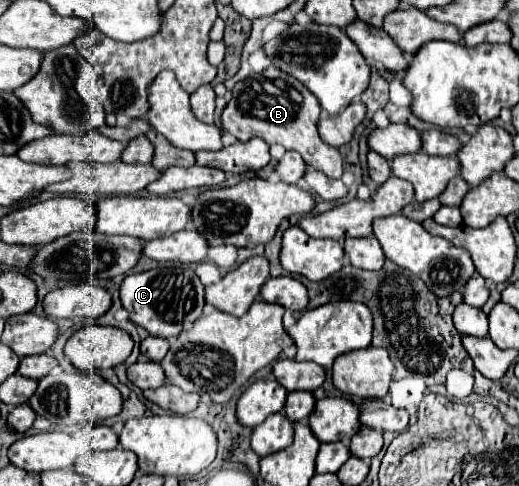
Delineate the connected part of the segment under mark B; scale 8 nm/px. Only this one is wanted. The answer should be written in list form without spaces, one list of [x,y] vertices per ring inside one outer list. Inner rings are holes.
[[[267,67],[263,73],[249,75],[245,81],[239,81],[233,87],[231,99],[221,113],[221,129],[235,135],[239,141],[261,137],[269,145],[279,143],[285,149],[297,151],[313,169],[325,173],[331,179],[341,179],[343,157],[335,147],[319,139],[319,113],[319,101],[311,91],[307,91],[295,77],[279,71],[277,67]]]

